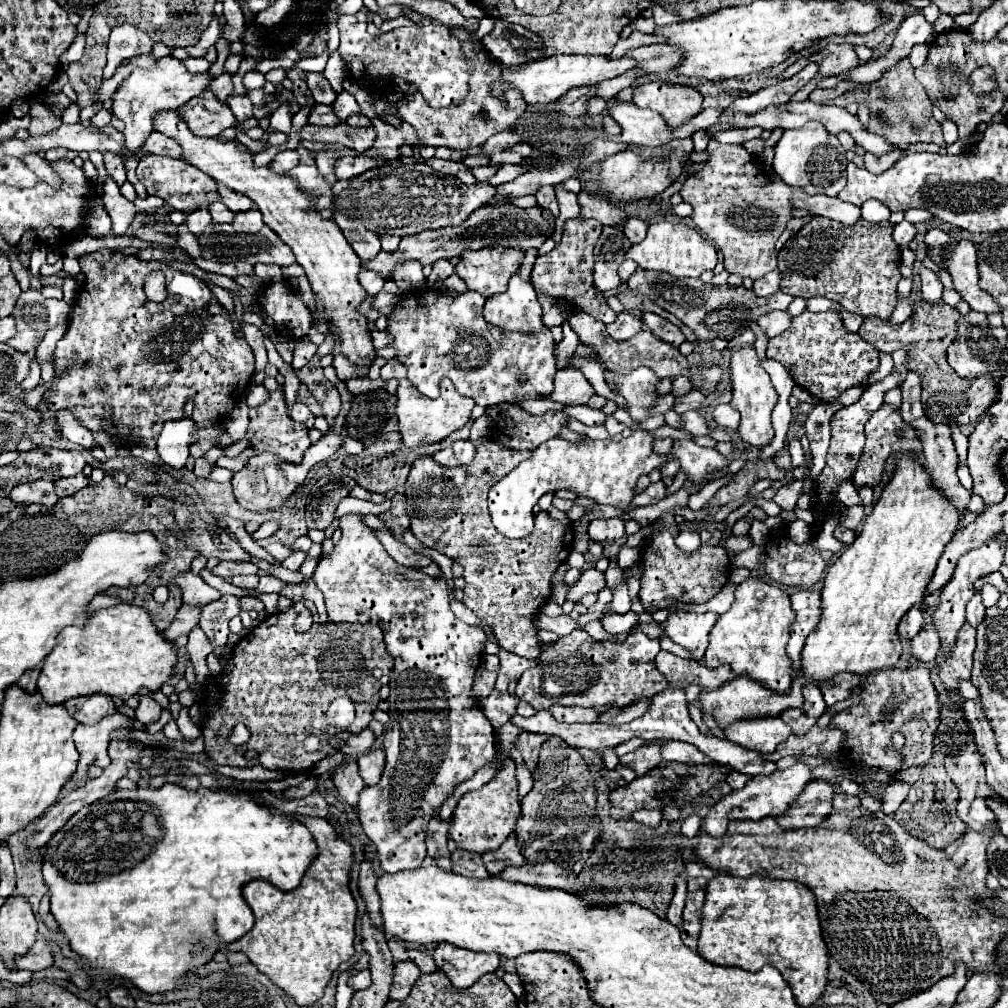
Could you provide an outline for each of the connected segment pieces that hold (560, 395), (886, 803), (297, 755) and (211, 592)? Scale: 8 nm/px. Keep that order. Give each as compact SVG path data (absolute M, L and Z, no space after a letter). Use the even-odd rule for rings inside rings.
M567 366L555 374L555 390L547 398L561 402L565 406L577 406L587 404L593 394L595 390L587 382L587 378L579 370Z
M893 782L885 788L885 796L883 796L883 812L885 814L895 814L899 804L907 798L909 792L909 784L907 782Z
M309 600L305 602L295 602L287 612L275 612L267 616L257 628L251 630L239 644L237 644L237 654L233 656L233 672L229 674L229 684L219 686L219 684L205 684L203 686L203 698L211 704L215 704L215 714L203 722L203 740L205 740L205 756L211 758L219 765L228 765L237 768L251 768L255 764L261 764L267 770L285 770L285 772L309 772L323 756L333 754L335 750L329 746L327 738L331 734L325 728L325 712L329 704L339 698L347 696L355 704L355 722L351 724L351 732L363 730L371 720L373 712L377 710L379 702L379 690L381 686L389 684L391 680L391 670L393 670L393 656L387 652L385 642L383 642L383 632L375 624L349 624L349 622L315 622L309 632L297 634L293 630L295 616L303 610L309 608L315 612L313 604ZM235 724L245 724L247 730L251 732L251 738L245 744L231 744L229 736ZM315 734L321 740L321 750L309 754L303 746L303 740ZM255 750L257 758L247 760L245 752Z
M187 572L183 576L183 582L181 582L181 592L183 592L183 602L185 604L207 604L211 600L217 600L221 594L219 590L207 586L201 576L193 574L193 572Z

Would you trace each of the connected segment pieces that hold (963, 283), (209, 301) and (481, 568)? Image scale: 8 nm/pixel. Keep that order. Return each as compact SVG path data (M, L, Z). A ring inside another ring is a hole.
M959 240L957 244L945 246L943 264L953 280L953 290L971 306L971 310L983 314L999 312L993 298L979 290L979 270L977 270L977 248L969 240Z
M97 250L97 252L91 252L91 254L85 254L79 258L79 264L81 264L81 272L85 274L85 284L81 286L79 294L77 294L77 300L73 304L73 312L71 312L71 320L69 320L69 328L65 332L65 336L57 342L57 348L53 352L53 368L55 368L55 378L53 378L53 384L45 390L43 394L43 408L39 408L41 412L41 424L39 424L39 430L57 440L61 438L61 428L55 420L55 414L59 410L69 410L87 430L91 432L105 432L109 436L117 436L117 438L125 438L125 440L137 440L137 438L157 438L161 434L161 428L167 420L183 420L183 418L191 418L195 422L197 428L207 428L207 426L215 426L215 424L221 424L229 414L231 410L243 400L249 384L251 384L251 376L253 376L253 370L255 370L255 358L253 358L253 352L249 348L249 344L245 340L239 340L235 338L235 332L233 332L233 324L229 320L229 314L227 310L215 300L215 296L211 294L211 290L207 288L207 284L199 278L195 278L193 274L185 274L181 270L175 270L167 264L159 264L159 262L145 262L145 260L139 260L137 256L125 256L121 250ZM151 270L161 270L167 278L167 300L161 302L161 304L153 304L147 300L145 292L143 292L143 280L145 276L151 272Z
M491 440L479 444L473 462L459 468L445 468L437 464L433 456L421 456L413 462L405 482L405 508L411 518L411 532L425 546L439 550L465 568L463 604L491 626L501 648L535 660L541 652L535 618L541 606L551 598L551 576L559 564L569 558L575 532L571 520L563 524L561 520L553 520L547 512L535 516L535 530L521 540L503 538L491 524L487 510L489 488L529 456L531 452L507 450ZM481 540L489 542L493 552L479 554L475 544Z

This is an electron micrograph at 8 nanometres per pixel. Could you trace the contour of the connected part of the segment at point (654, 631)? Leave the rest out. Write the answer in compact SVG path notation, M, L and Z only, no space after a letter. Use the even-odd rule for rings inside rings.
M637 622L637 624L635 624L631 630L635 630L635 628L637 628L637 630L641 628L641 630L643 630L645 634L649 634L653 640L659 640L659 638L663 636L663 630L661 630L661 626L657 626L655 622Z

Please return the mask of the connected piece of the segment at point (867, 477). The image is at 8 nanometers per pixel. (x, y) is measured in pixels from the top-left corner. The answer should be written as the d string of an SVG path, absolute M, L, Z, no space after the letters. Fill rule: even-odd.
M883 404L865 424L865 448L863 448L863 454L859 458L859 466L857 466L857 472L853 476L853 484L857 488L877 486L881 480L881 474L883 474L883 466L885 466L889 456L899 456L899 454L907 454L907 452L919 454L921 448L923 446L917 438L917 432L911 426L907 426L907 422L903 422L897 406Z

